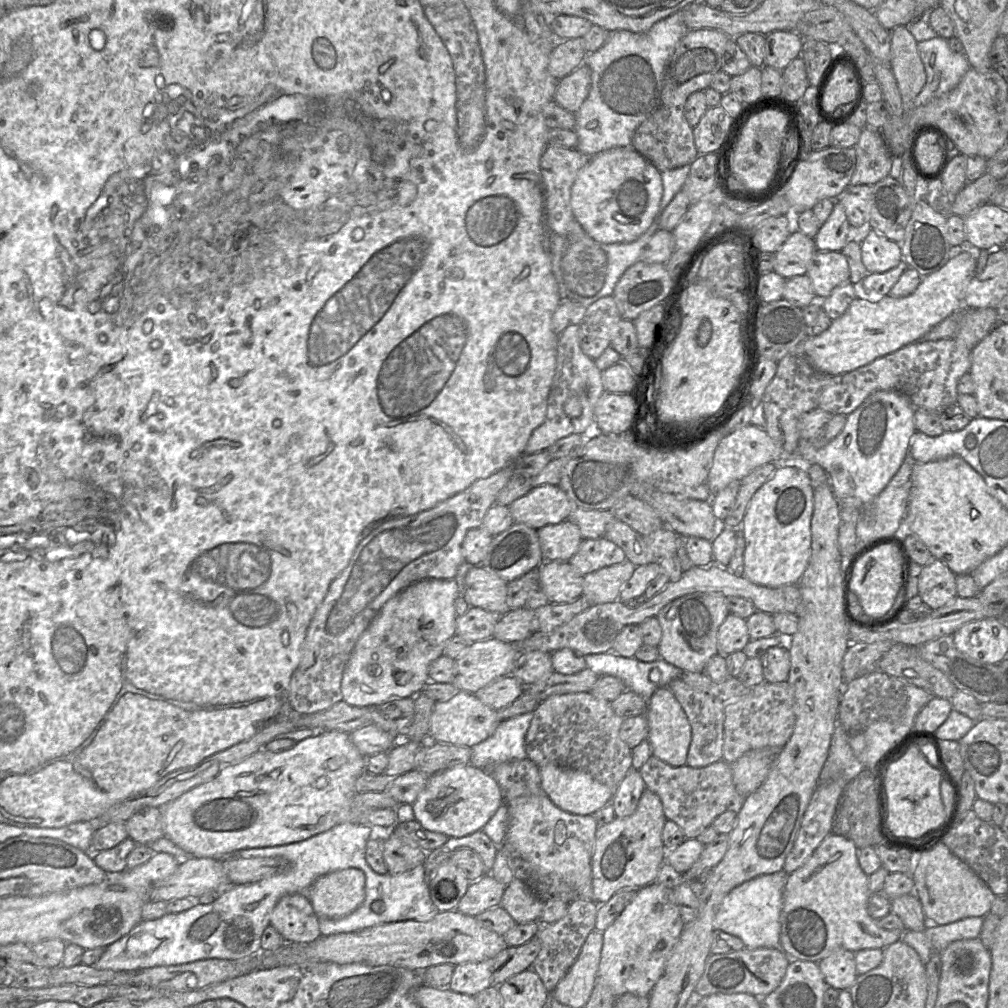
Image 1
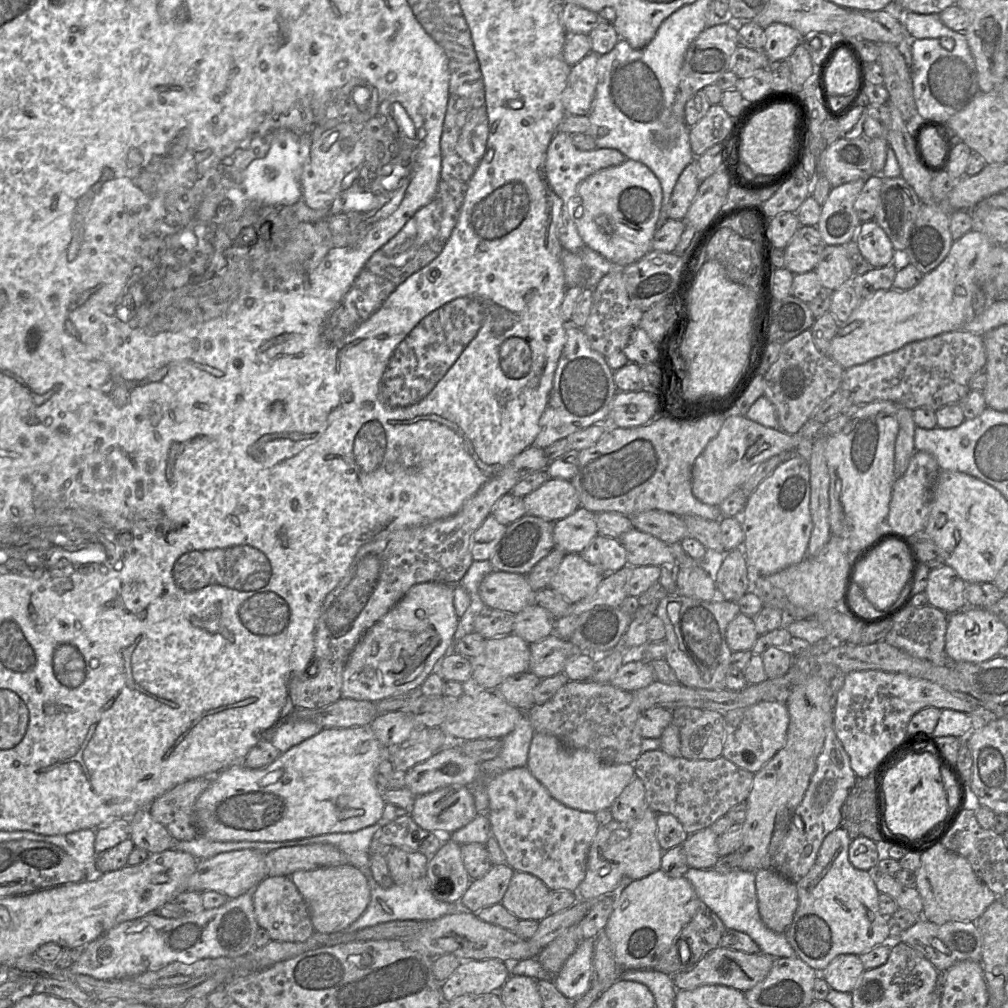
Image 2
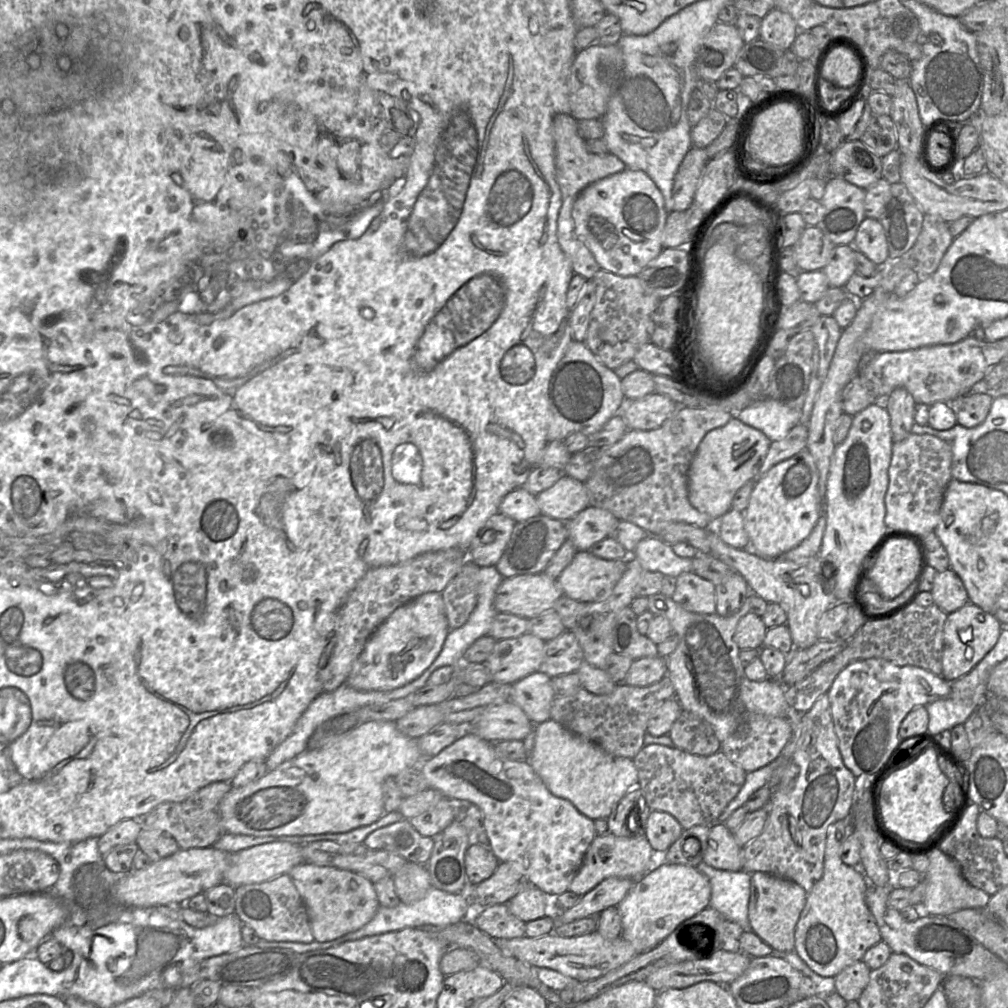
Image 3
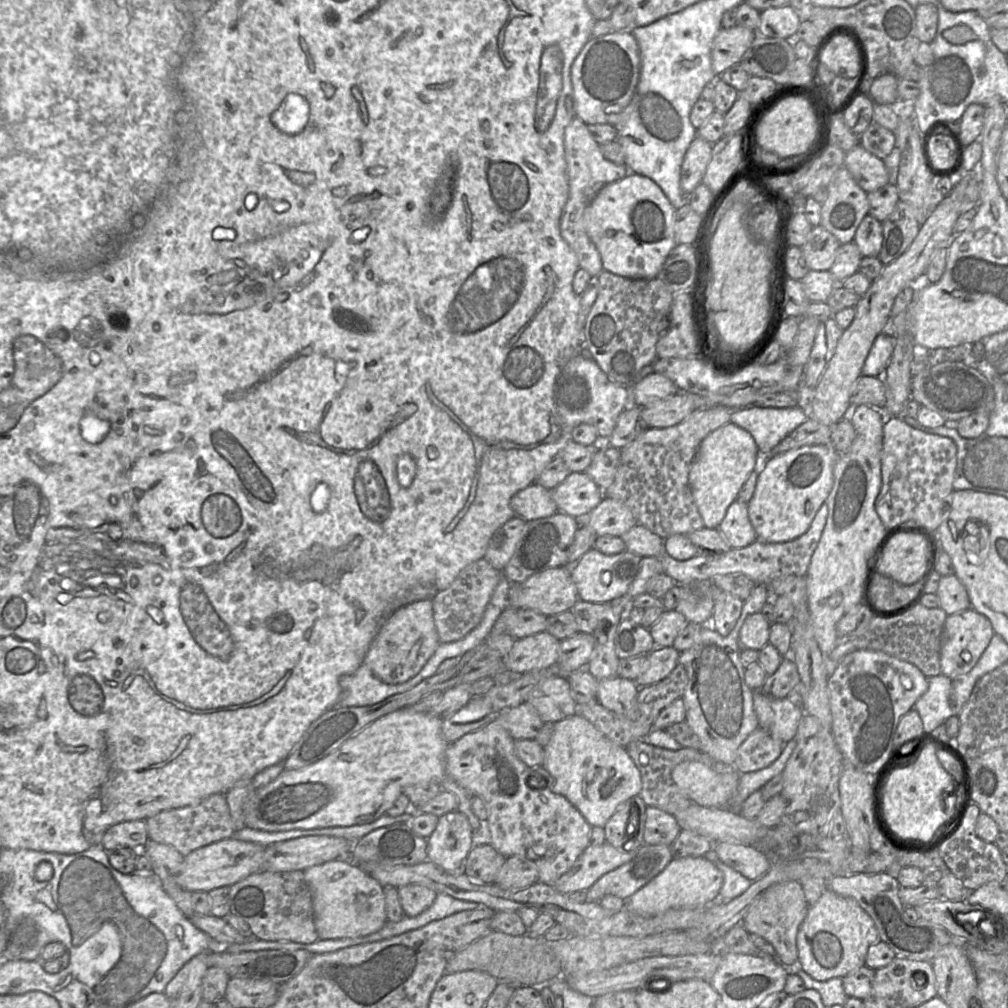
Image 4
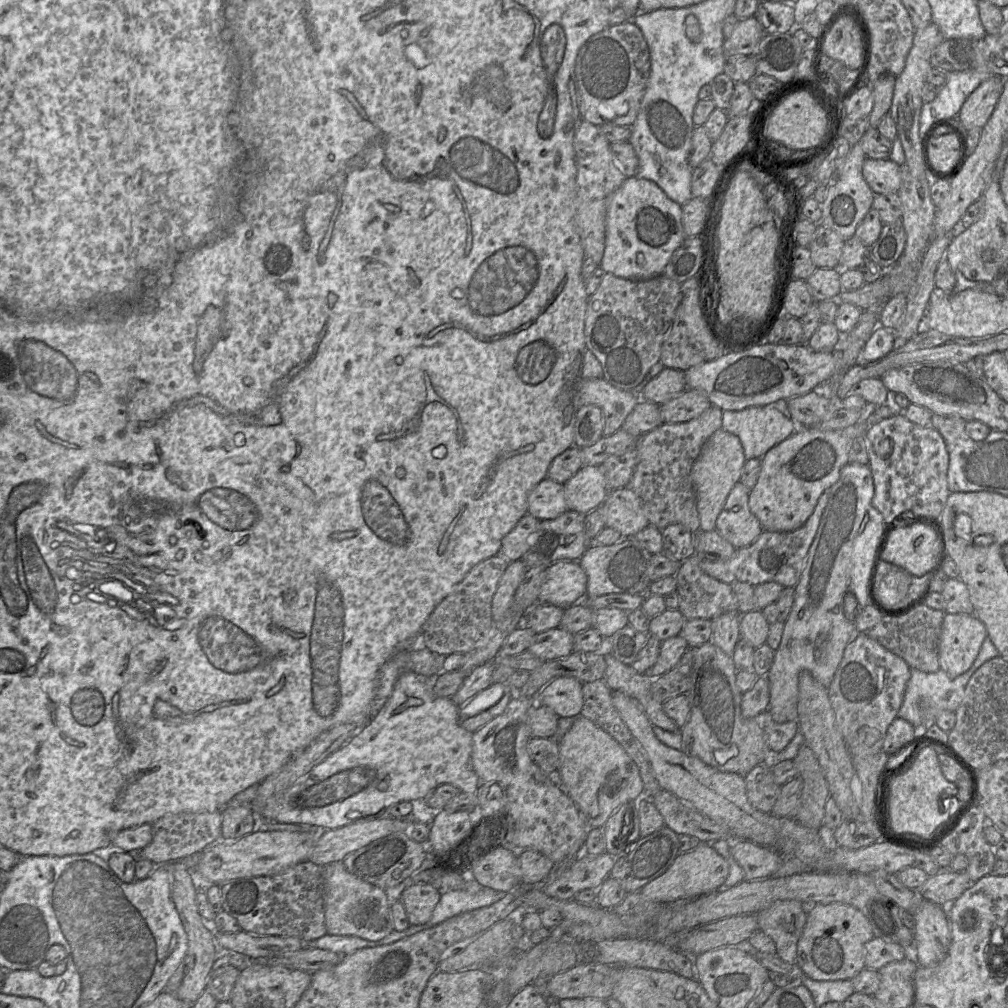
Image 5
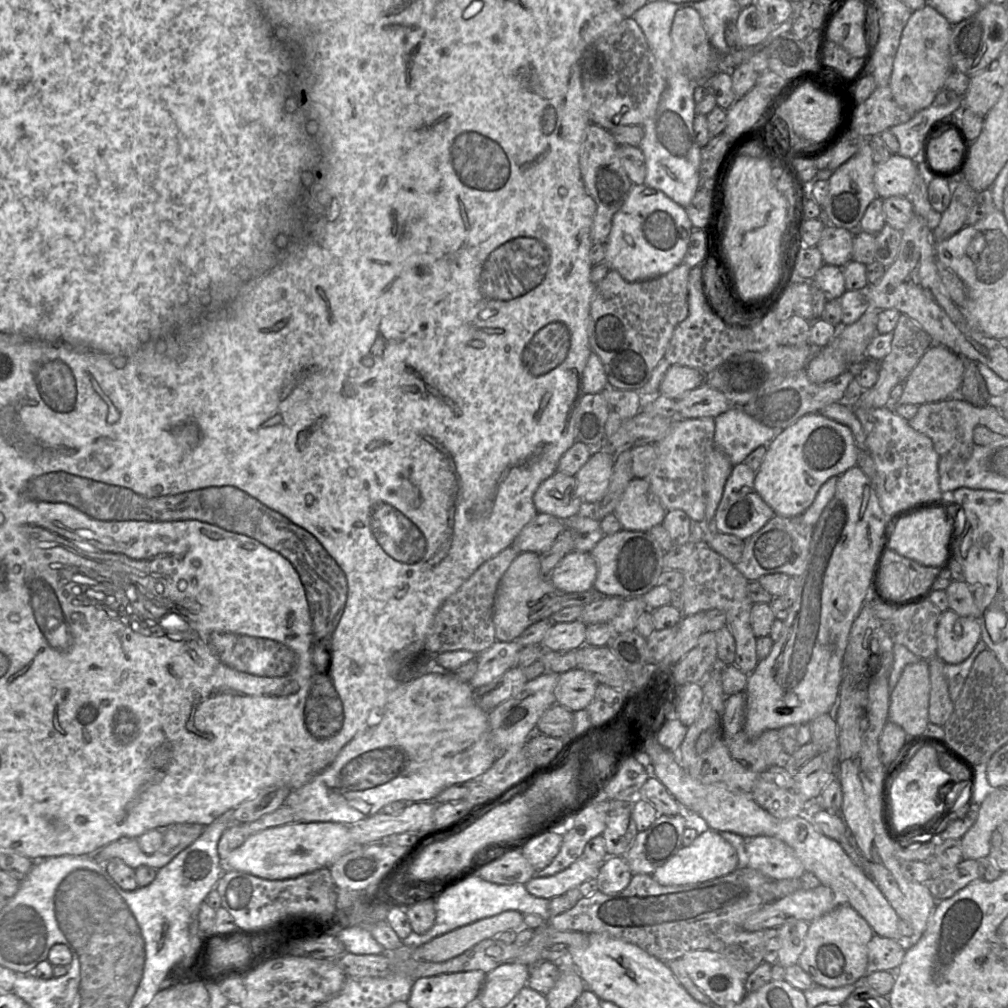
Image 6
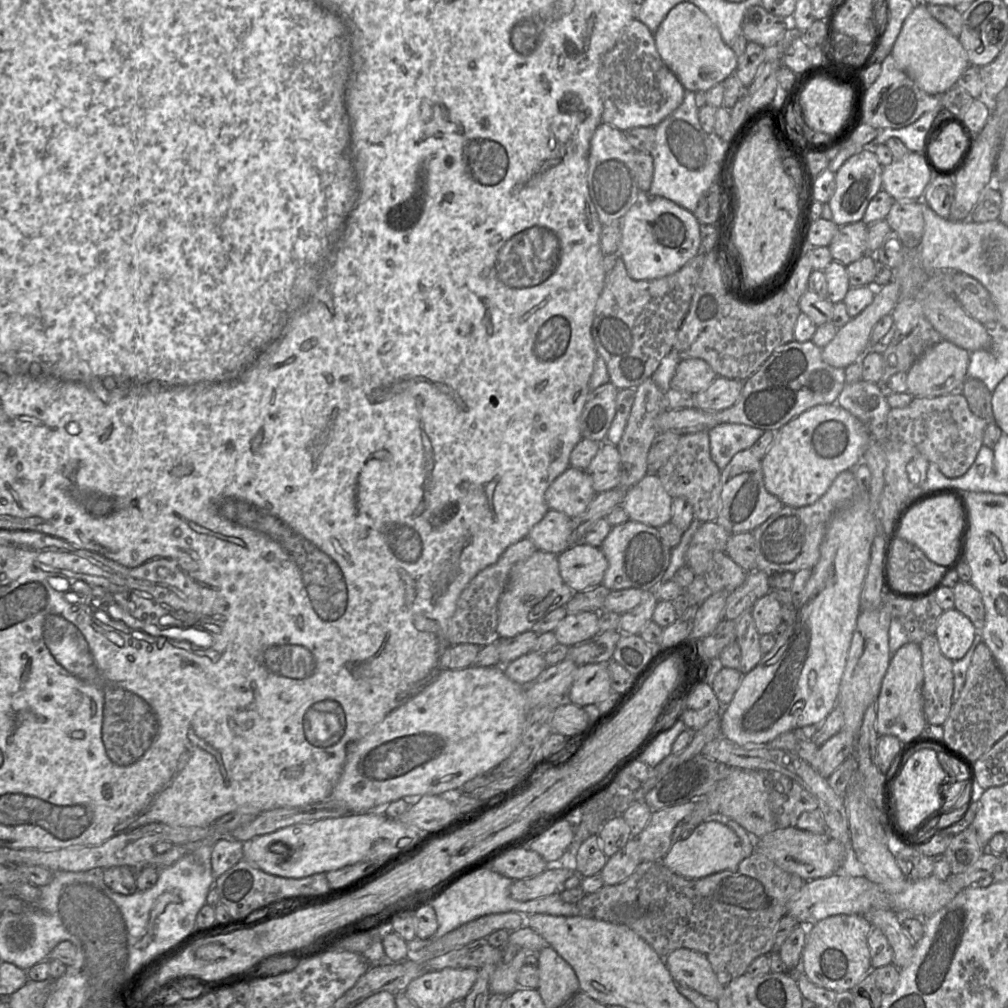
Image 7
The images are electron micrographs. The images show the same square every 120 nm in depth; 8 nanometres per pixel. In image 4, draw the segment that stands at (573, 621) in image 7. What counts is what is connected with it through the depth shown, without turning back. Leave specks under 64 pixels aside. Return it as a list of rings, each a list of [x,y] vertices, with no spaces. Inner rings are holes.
[[[547,631],[516,639],[503,662],[517,674],[550,668],[559,659],[560,640]]]

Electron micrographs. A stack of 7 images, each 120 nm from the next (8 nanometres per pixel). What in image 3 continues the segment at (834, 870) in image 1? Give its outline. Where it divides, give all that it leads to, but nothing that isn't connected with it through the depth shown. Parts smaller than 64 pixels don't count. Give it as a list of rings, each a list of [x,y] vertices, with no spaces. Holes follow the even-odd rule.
[[[850,818],[829,826],[823,875],[807,893],[794,933],[794,951],[822,977],[835,977],[846,967],[861,961],[869,948],[882,941],[877,923],[865,902],[870,882],[860,869],[844,864],[840,857],[842,843],[850,833]]]

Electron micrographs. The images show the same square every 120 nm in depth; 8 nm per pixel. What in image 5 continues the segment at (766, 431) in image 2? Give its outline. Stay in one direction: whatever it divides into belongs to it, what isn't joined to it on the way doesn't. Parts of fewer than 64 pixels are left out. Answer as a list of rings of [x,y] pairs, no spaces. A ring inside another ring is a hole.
[[[723,429],[714,432],[703,445],[691,470],[691,480],[696,495],[696,506],[700,521],[700,531],[712,531],[727,496],[733,486],[739,482],[746,462],[739,438]]]

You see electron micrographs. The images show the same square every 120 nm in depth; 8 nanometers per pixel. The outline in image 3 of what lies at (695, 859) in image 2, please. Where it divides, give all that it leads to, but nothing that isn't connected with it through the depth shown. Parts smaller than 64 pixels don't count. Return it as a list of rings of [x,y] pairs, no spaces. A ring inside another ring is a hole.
[[[724,823],[710,826],[708,845],[703,856],[707,865],[726,871],[743,870],[742,849],[734,838],[733,832]]]

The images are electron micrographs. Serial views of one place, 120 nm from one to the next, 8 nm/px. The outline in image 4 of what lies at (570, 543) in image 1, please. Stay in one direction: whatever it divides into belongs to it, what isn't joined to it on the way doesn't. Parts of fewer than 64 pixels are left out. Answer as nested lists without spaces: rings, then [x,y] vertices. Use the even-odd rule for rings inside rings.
[[[607,496],[581,522],[589,525],[597,536],[619,537],[637,524],[624,503]]]

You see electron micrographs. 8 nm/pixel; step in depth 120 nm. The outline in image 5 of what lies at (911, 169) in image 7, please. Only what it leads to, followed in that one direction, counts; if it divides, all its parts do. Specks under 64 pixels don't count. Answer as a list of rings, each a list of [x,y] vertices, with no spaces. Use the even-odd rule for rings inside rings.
[[[865,159],[862,174],[874,194],[897,193],[903,180],[903,165],[891,159]]]

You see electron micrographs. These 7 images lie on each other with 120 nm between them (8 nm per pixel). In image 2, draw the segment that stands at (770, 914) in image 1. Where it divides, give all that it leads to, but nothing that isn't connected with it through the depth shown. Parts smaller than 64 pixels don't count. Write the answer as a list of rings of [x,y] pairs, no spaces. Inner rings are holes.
[[[689,868],[684,876],[693,886],[701,902],[721,919],[726,929],[746,933],[759,946],[761,953],[773,958],[797,957],[785,933],[770,930],[761,920],[755,887],[755,871],[738,869],[720,873],[714,869]]]

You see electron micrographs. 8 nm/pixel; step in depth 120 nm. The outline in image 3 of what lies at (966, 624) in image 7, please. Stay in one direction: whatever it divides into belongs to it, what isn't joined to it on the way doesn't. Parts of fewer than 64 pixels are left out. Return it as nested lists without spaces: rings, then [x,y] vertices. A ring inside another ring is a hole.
[[[971,602],[947,614],[943,628],[942,677],[953,682],[970,672],[995,646],[1002,628],[992,613],[985,612]]]

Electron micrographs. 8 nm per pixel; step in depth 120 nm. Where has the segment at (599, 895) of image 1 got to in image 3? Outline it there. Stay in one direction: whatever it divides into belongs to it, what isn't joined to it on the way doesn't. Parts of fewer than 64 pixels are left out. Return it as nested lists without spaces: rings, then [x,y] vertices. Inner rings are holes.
[[[608,832],[594,838],[584,856],[581,868],[568,890],[583,896],[609,877],[628,878],[636,881],[652,869],[655,863],[656,853],[646,835],[620,837]]]

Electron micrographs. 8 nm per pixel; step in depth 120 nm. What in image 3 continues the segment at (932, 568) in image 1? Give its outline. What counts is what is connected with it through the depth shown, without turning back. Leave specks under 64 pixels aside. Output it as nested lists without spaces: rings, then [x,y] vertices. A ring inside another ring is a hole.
[[[950,568],[936,573],[930,593],[934,604],[947,614],[955,612],[969,602],[963,582]]]

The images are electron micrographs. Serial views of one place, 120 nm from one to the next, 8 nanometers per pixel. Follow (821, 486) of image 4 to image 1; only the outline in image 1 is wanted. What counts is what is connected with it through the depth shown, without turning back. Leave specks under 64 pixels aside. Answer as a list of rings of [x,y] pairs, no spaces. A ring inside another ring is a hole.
[[[778,467],[752,496],[741,523],[745,540],[743,577],[754,584],[777,588],[796,584],[811,556],[813,486],[804,467]]]

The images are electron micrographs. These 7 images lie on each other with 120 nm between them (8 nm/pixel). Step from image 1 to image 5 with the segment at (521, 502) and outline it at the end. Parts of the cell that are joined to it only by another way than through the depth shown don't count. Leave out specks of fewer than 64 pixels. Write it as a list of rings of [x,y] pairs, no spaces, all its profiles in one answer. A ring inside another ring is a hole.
[[[583,465],[563,484],[568,509],[586,515],[600,507],[608,489],[601,467]]]

